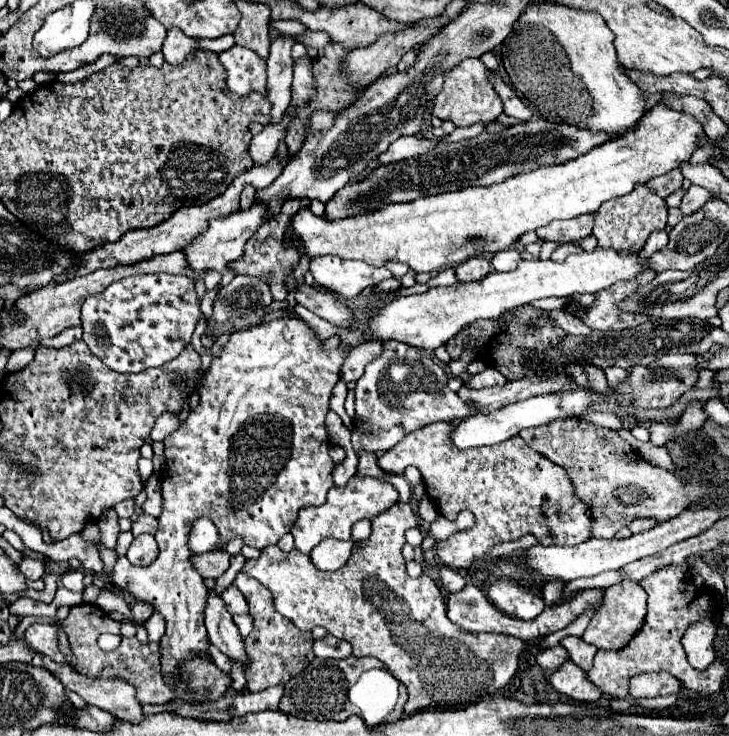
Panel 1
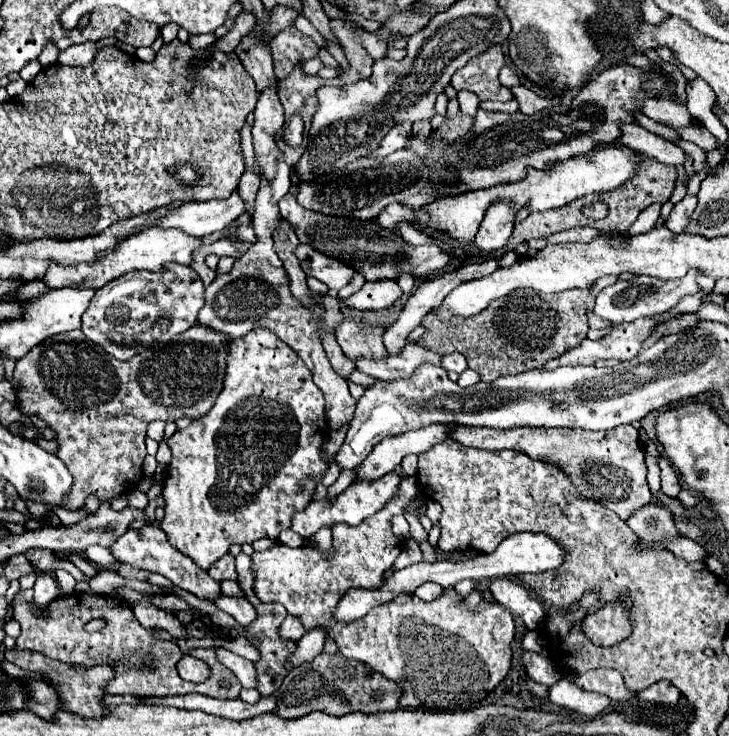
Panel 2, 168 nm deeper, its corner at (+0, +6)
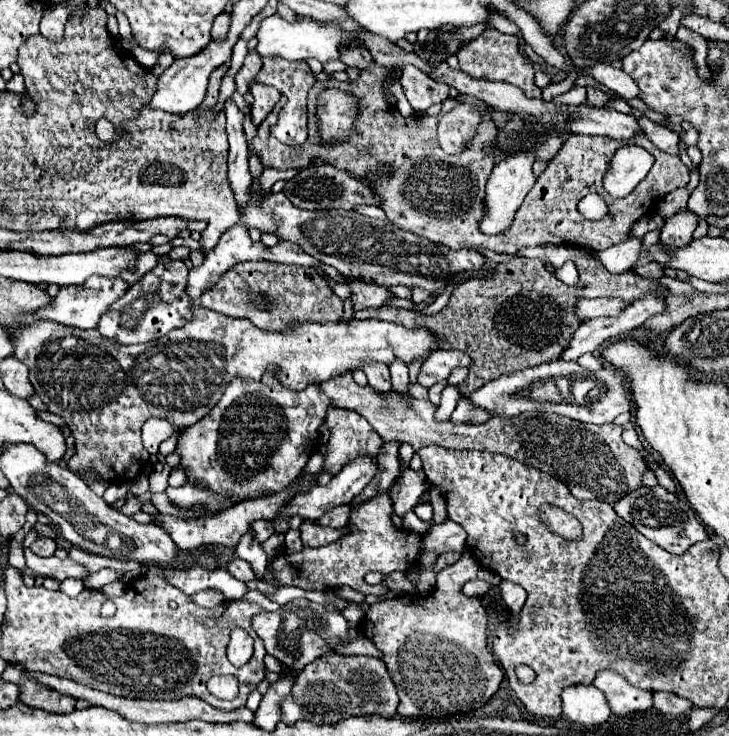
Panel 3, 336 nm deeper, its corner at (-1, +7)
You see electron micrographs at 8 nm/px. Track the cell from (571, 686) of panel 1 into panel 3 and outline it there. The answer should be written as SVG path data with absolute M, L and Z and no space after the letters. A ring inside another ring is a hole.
M600 670L594 678L594 686L604 692L612 712L618 716L652 708L652 692L628 684L628 680L616 670Z

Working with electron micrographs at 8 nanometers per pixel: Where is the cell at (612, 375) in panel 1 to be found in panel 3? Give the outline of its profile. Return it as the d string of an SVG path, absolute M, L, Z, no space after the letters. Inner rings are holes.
M586 353L579 357L577 360L578 364L583 368L586 368L590 371L596 371L601 369L601 361L598 361L598 358L594 356L592 353Z

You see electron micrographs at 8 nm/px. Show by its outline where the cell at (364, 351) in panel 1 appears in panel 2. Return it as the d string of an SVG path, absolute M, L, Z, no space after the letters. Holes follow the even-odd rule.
M407 345L399 355L387 355L381 361L373 359L359 359L357 369L383 379L383 381L393 381L393 379L405 379L415 373L415 367L421 363L431 363L431 365L441 365L441 355L427 351L419 345Z

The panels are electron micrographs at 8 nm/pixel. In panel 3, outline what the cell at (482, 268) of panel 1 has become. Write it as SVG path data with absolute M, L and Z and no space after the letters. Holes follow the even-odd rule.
M516 154L512 158L504 158L504 162L498 162L486 182L486 196L484 196L484 218L480 222L480 232L482 234L502 234L512 226L514 214L520 208L522 200L534 186L534 174L532 174L532 164L534 158L532 154Z

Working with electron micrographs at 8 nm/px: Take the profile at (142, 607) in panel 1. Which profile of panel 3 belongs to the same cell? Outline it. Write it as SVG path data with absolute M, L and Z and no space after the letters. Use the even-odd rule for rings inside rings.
M202 590L192 596L192 602L196 602L198 606L204 606L204 608L214 608L220 602L224 602L224 596L220 590Z

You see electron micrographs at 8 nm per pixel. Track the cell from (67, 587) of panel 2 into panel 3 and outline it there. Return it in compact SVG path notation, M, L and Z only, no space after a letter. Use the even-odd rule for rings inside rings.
M66 578L64 582L60 582L60 590L68 596L78 596L84 590L84 584L78 578Z

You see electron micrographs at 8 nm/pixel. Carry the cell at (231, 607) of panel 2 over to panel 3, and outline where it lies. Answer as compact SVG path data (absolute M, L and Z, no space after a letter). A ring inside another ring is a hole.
M292 600L278 612L260 612L252 616L252 628L264 640L268 654L278 658L286 668L302 670L316 656L330 654L338 638L346 638L348 622L340 612L328 612L322 604Z

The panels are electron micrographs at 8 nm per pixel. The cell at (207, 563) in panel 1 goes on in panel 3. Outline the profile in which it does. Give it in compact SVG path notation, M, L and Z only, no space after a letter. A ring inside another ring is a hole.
M232 558L224 568L226 568L236 580L242 580L242 582L254 580L254 572L252 572L252 568L248 566L248 562L244 562L244 560L240 560L240 558Z

